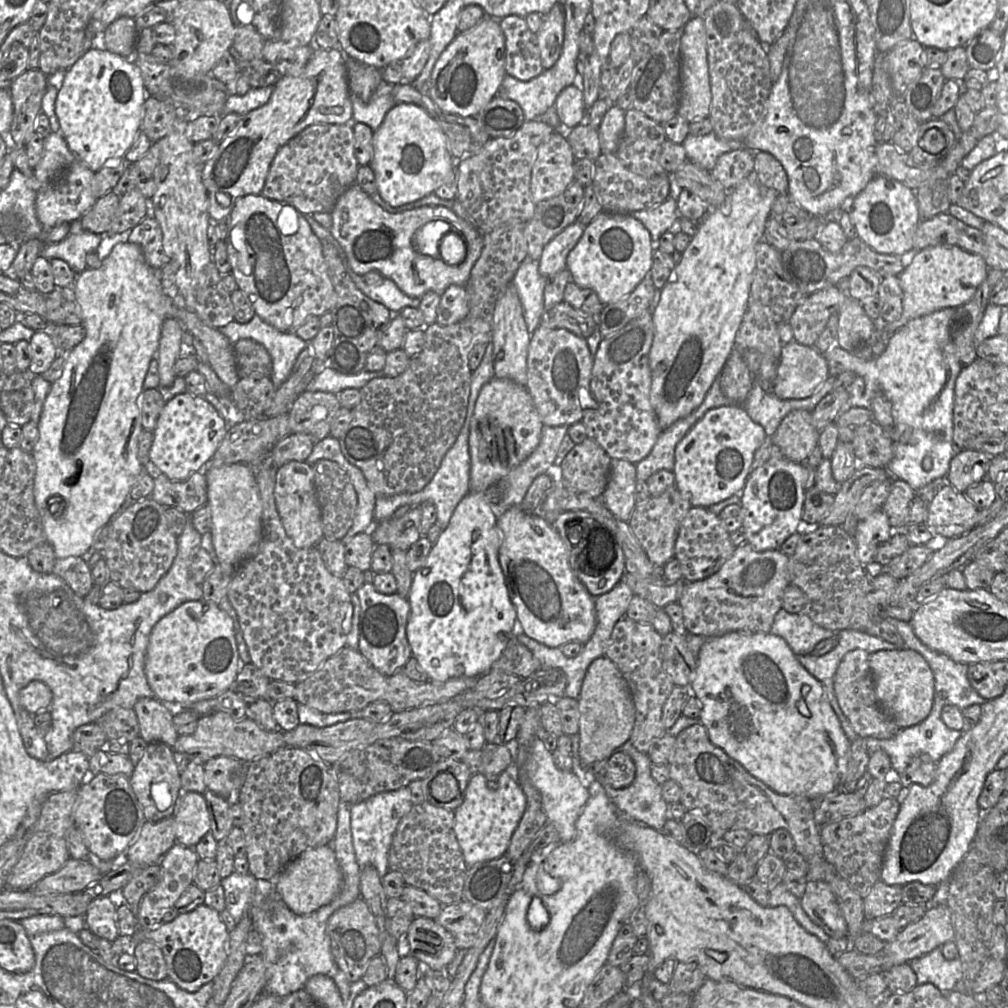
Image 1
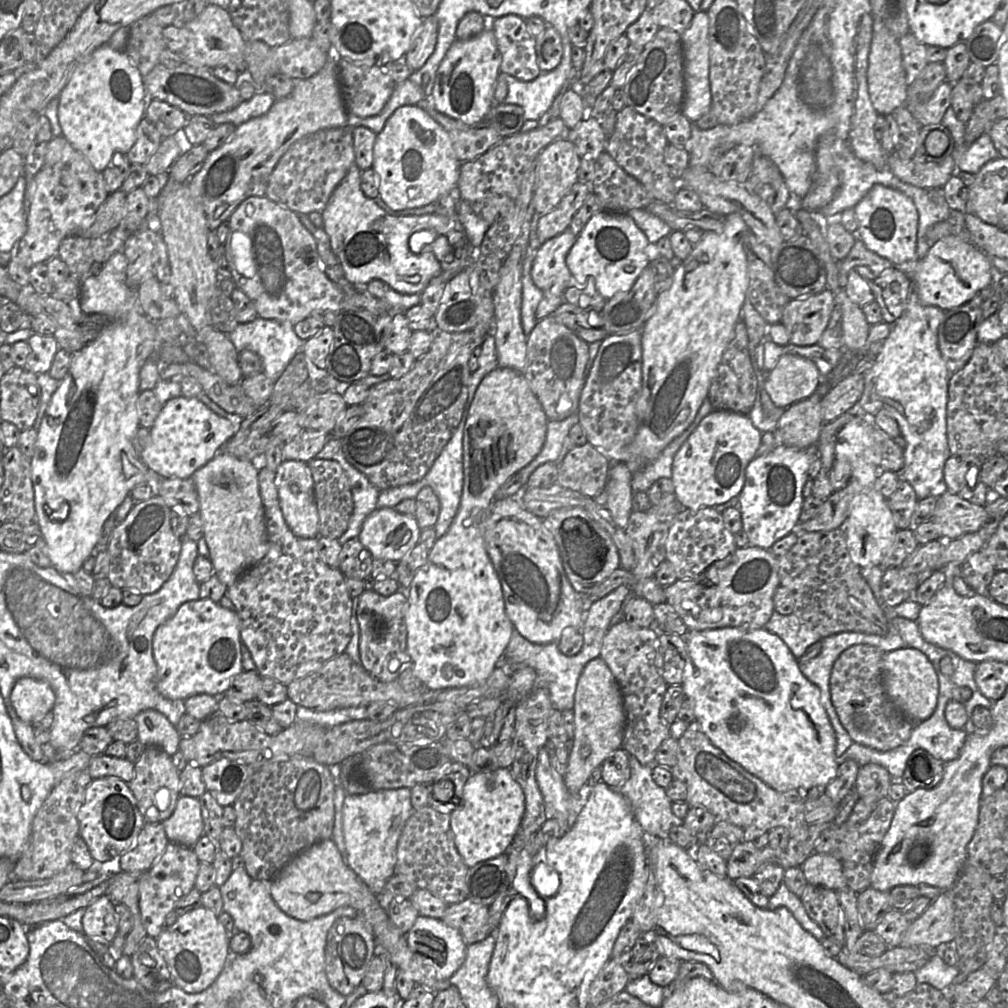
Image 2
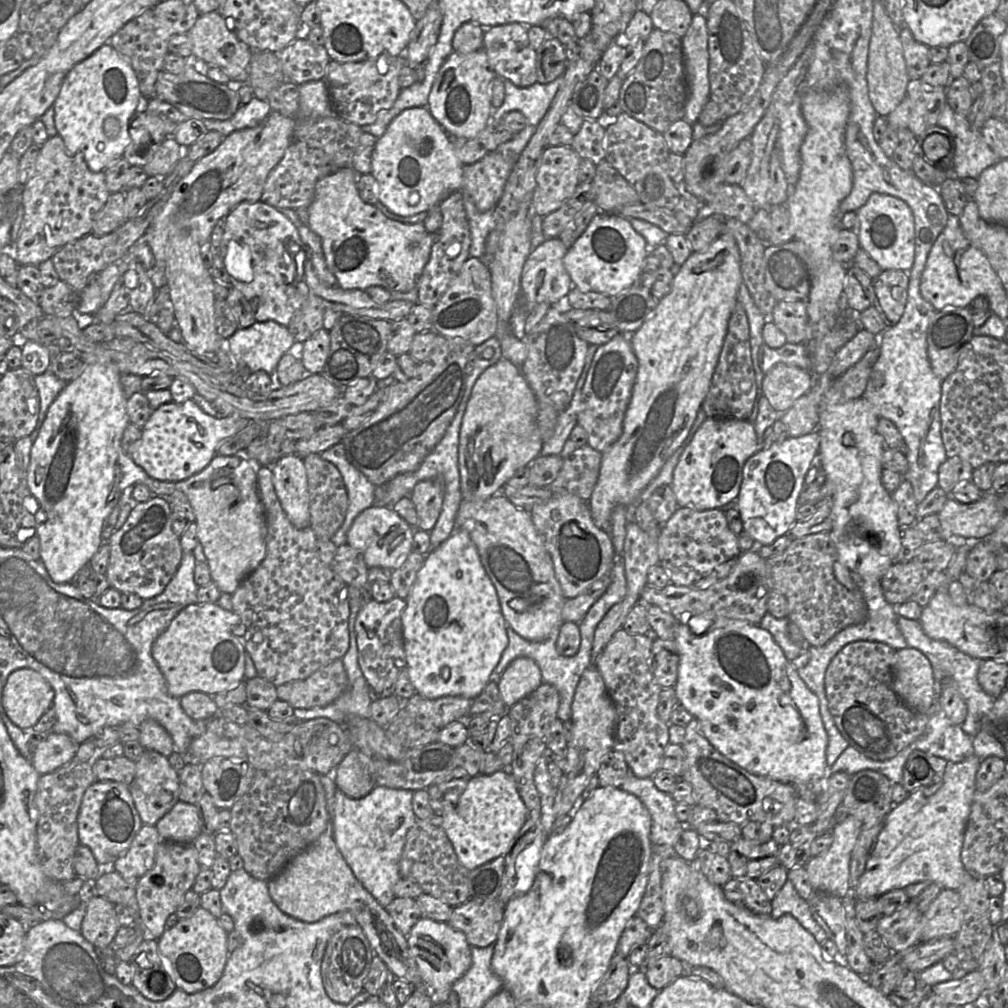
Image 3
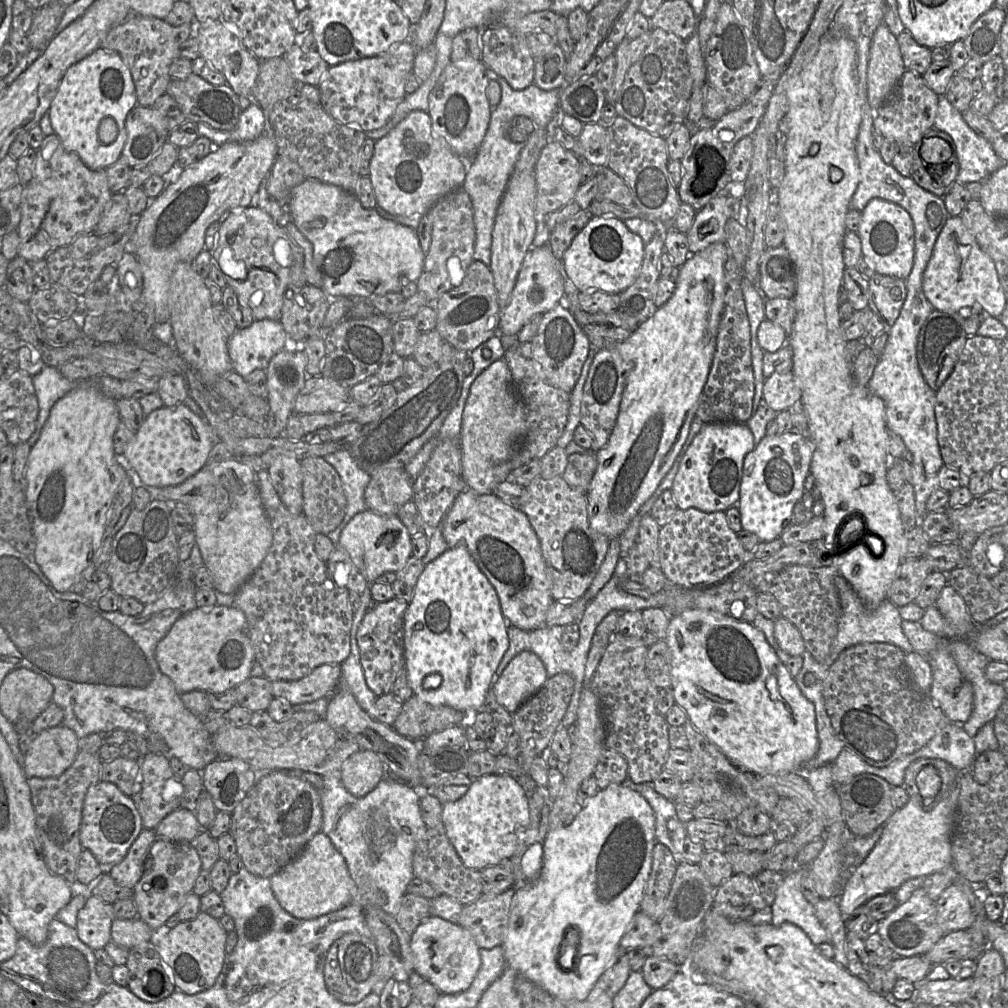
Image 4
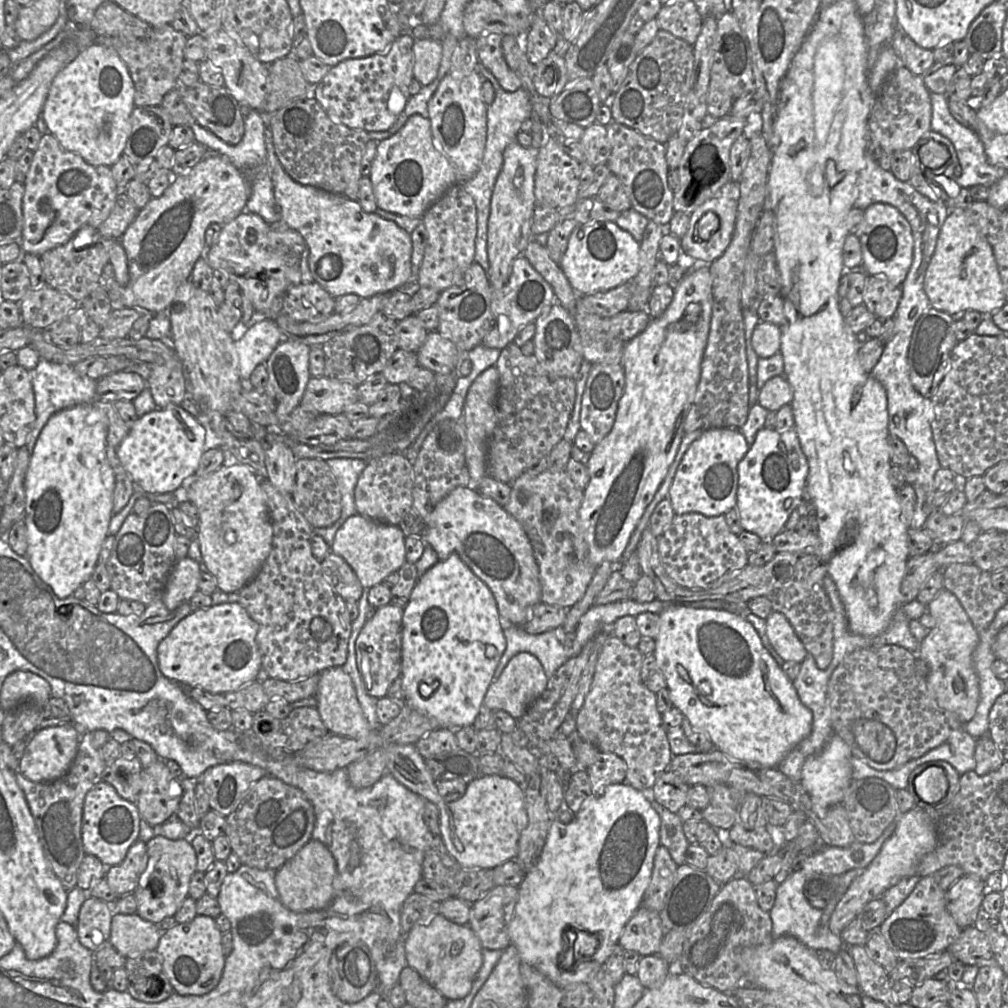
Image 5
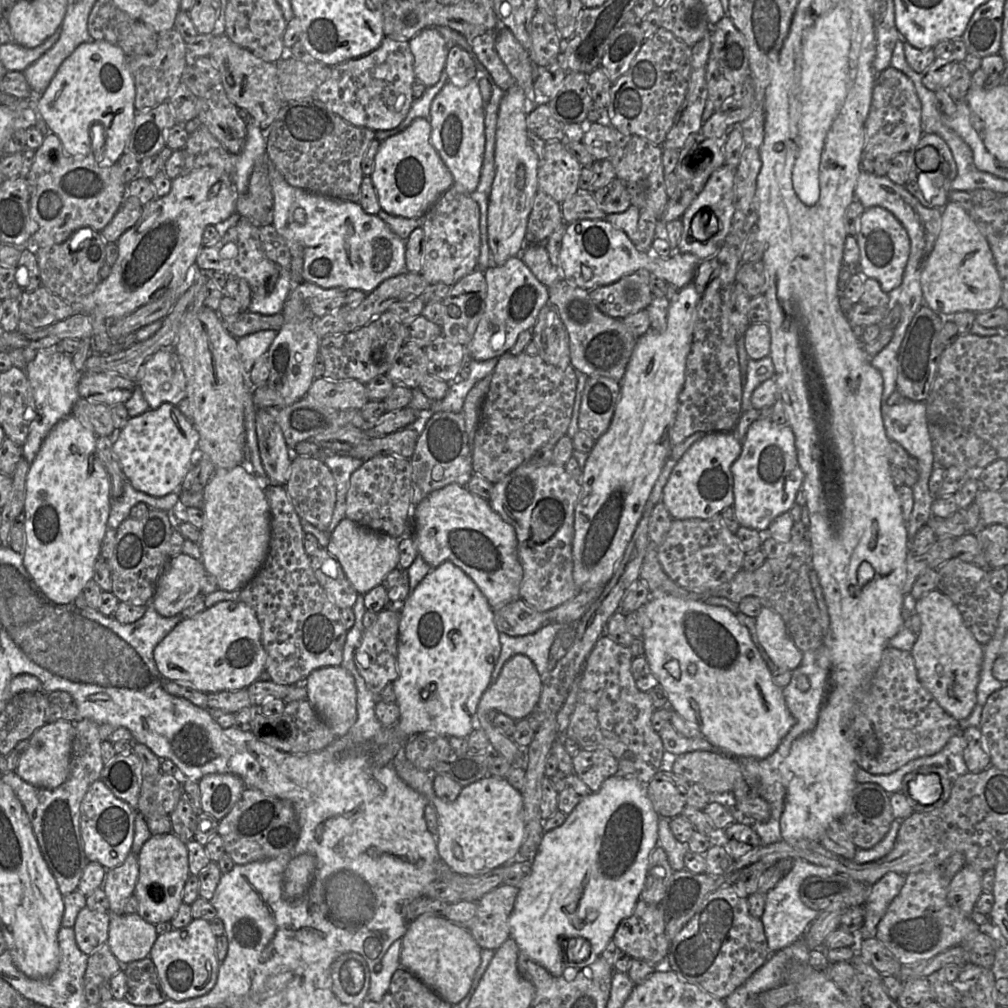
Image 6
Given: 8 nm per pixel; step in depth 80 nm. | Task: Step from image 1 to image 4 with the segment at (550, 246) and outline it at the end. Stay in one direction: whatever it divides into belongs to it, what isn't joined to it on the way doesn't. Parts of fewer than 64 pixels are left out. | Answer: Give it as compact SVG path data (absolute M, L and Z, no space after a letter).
M549 244L532 247L524 258L509 301L501 309L498 334L517 335L534 314L543 314L564 302L565 277L568 276L563 262L555 257Z

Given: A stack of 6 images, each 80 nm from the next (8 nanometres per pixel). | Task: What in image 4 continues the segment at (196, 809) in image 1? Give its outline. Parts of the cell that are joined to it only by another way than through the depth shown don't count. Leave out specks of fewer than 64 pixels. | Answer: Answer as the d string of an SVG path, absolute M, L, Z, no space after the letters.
M178 807L166 817L154 829L157 837L176 842L192 842L200 831L195 812Z

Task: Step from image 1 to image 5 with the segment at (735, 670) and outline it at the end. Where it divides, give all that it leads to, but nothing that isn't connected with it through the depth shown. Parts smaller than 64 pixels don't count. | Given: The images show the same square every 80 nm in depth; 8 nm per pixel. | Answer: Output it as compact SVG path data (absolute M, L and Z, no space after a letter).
M672 603L659 613L659 631L654 640L655 649L653 654L665 677L666 689L669 691L673 707L680 710L693 726L706 732L715 749L731 758L741 760L743 763L756 764L764 769L771 769L777 768L787 754L811 733L812 711L800 701L793 681L783 672L782 668L764 647L755 628L744 617L725 609L696 608L688 604Z

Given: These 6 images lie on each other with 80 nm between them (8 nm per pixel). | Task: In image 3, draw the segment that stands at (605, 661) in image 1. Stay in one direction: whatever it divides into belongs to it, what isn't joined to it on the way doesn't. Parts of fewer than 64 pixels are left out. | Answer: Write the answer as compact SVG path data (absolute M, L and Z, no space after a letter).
M590 664L578 682L572 703L573 738L568 743L566 767L554 798L554 819L567 815L574 807L591 777L597 774L603 759L613 751L616 711L603 678L595 664Z

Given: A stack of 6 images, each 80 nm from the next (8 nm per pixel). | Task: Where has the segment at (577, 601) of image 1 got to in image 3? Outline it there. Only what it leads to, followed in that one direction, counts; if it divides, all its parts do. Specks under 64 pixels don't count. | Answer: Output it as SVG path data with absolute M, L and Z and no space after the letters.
M501 491L480 500L462 500L455 530L466 530L475 543L483 566L498 594L507 623L526 640L539 642L560 630L566 602L556 578L552 558L531 514L517 508Z

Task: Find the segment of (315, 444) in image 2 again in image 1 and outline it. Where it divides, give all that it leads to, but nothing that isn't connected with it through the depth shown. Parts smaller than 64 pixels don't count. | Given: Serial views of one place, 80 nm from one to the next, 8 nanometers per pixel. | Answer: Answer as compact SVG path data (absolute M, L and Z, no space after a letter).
M290 433L274 445L271 454L279 466L290 461L306 461L315 444L315 439L307 434Z

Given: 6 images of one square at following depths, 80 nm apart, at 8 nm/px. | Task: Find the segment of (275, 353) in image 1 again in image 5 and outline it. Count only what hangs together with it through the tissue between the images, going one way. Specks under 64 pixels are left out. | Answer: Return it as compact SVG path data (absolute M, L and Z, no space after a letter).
M270 318L255 319L235 334L235 347L239 356L242 380L248 380L253 370L266 362L284 335L276 322Z

